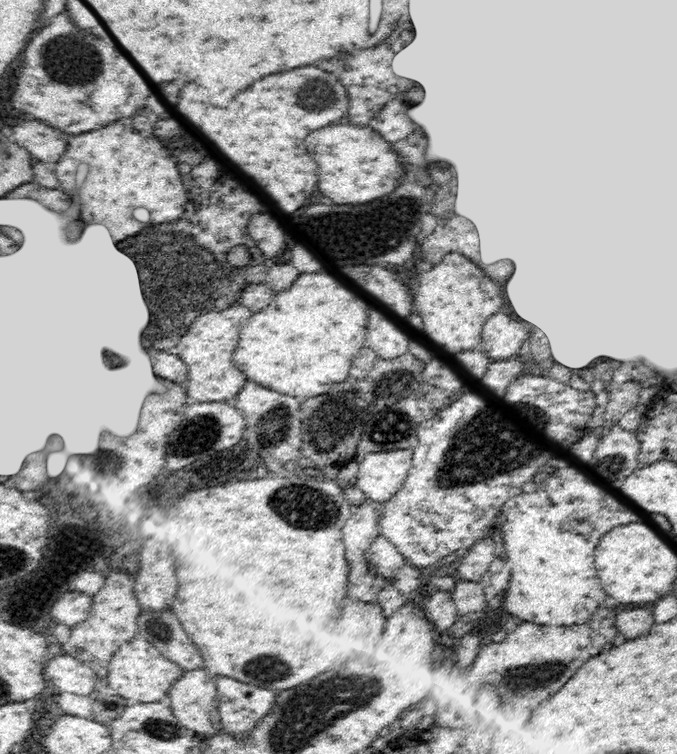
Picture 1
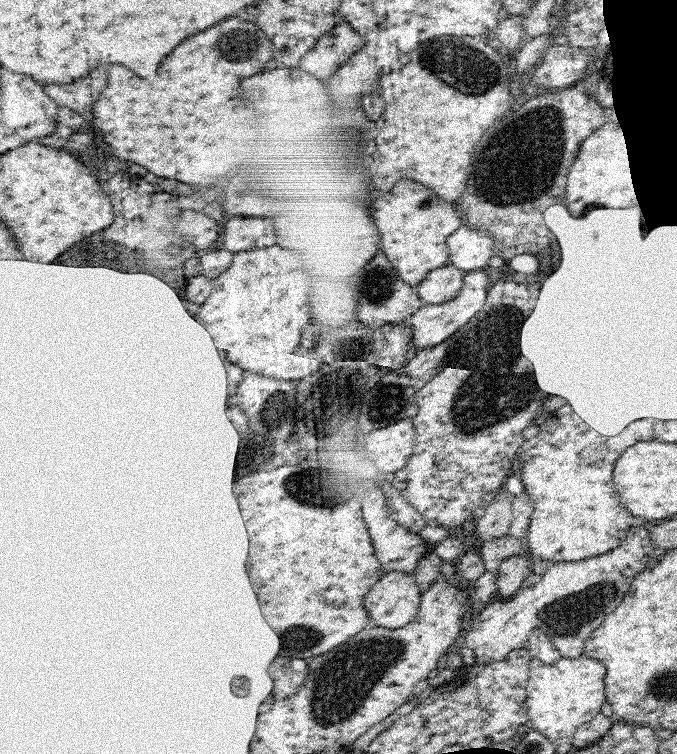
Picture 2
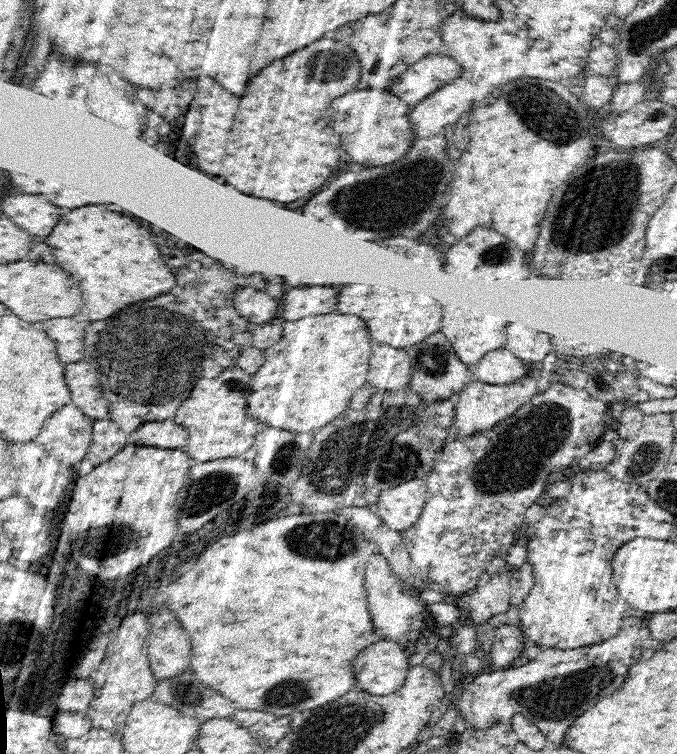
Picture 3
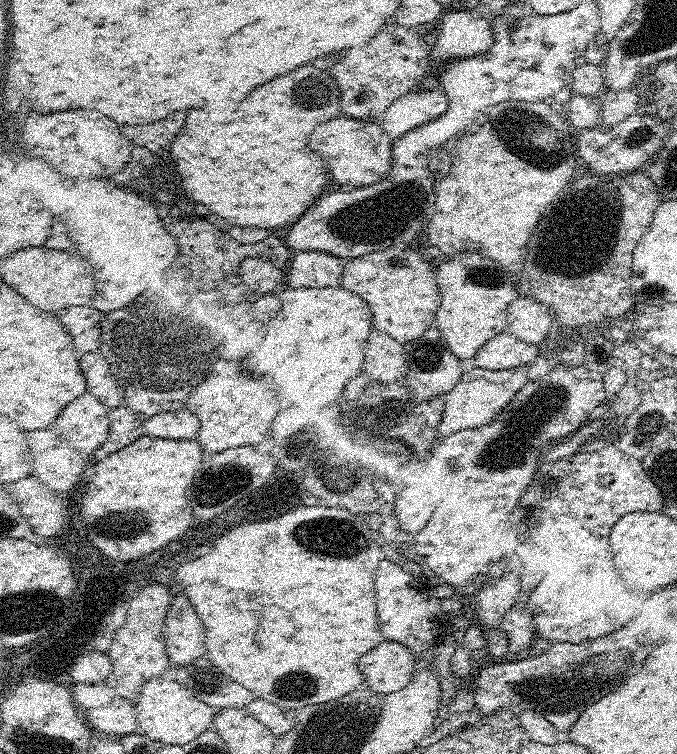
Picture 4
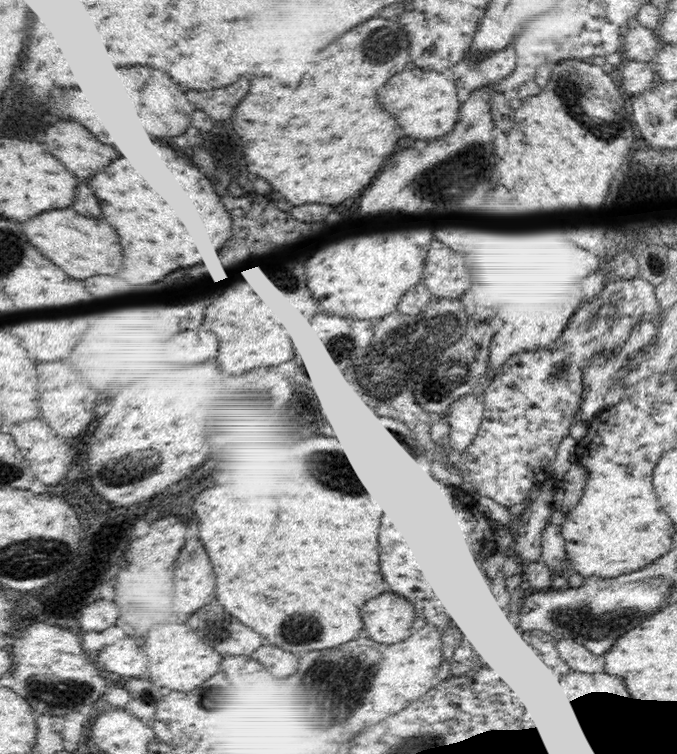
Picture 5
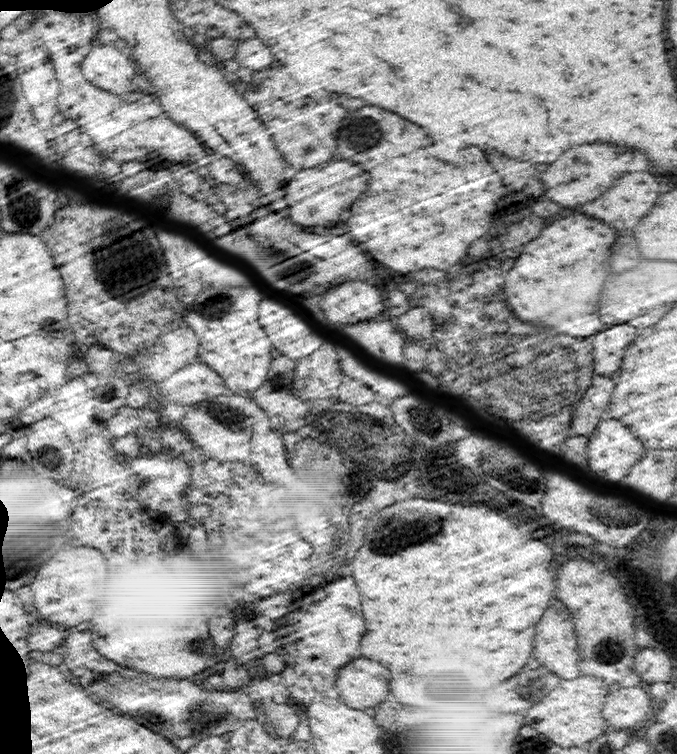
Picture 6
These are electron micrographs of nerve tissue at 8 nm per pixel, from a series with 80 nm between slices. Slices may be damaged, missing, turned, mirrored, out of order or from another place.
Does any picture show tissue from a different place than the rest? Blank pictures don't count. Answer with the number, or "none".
none

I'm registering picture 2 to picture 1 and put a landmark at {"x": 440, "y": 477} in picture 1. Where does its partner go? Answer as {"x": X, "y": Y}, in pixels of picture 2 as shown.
{"x": 445, "y": 438}

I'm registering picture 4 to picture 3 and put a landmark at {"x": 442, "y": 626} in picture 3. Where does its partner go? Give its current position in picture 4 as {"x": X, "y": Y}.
{"x": 452, "y": 621}

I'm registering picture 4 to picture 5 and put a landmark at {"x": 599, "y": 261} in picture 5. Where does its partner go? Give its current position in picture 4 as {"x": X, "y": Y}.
{"x": 543, "y": 357}

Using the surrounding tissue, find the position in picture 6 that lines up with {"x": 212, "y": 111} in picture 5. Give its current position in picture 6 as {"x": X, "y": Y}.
{"x": 523, "y": 175}

